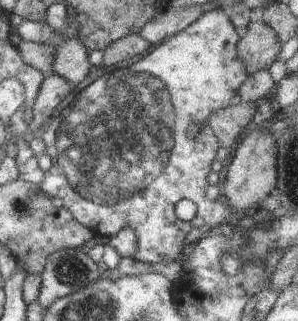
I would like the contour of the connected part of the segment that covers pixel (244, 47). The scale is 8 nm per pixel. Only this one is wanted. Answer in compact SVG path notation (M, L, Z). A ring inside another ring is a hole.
M250 21L246 27L246 35L239 38L237 44L238 58L249 73L269 69L279 58L281 45L270 26L262 21Z

